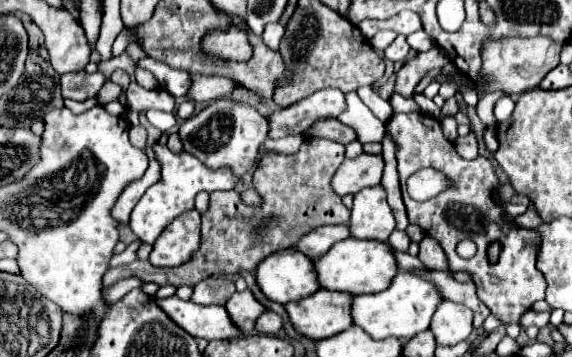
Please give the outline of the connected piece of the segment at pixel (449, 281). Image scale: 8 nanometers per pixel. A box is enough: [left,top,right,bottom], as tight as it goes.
[413,271,491,329]

